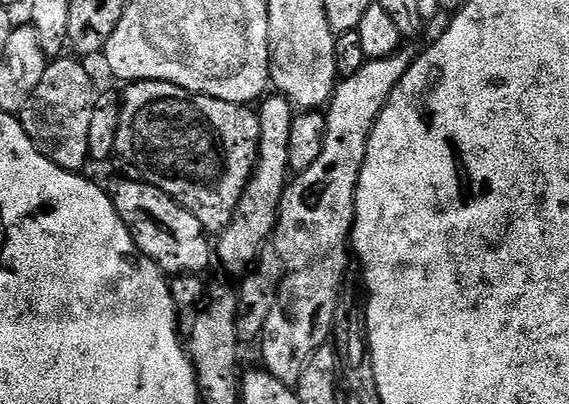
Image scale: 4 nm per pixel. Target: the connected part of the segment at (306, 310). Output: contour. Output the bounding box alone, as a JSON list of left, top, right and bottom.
[259,47,418,387]

